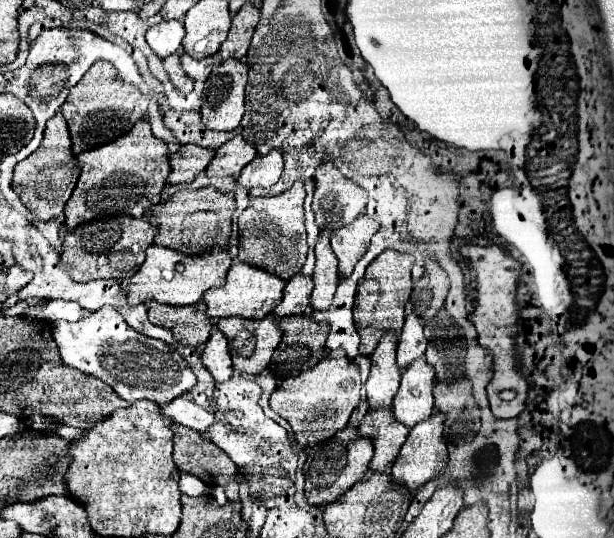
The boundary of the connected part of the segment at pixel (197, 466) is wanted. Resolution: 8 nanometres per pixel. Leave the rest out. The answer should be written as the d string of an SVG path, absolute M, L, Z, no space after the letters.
M173 424L173 432L175 432L175 450L173 450L175 466L179 470L185 470L185 472L191 472L191 474L199 476L209 486L223 486L227 498L231 502L239 502L239 480L237 480L239 470L227 458L227 454L219 446L215 446L209 438L205 438L203 434L197 434L195 430L189 430L181 424Z

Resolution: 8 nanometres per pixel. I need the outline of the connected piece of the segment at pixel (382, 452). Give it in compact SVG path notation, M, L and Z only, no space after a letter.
M391 408L369 410L359 424L359 434L373 438L375 456L371 462L377 462L381 466L381 472L387 468L387 464L395 462L407 438L407 432L407 426L397 422Z

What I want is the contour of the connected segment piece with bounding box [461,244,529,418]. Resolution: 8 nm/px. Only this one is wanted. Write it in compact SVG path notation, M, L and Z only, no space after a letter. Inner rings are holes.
M487 244L485 246L463 246L461 248L463 258L467 260L467 254L473 262L473 268L477 270L477 308L469 316L469 320L475 324L479 332L479 344L493 352L493 366L495 374L493 380L487 386L491 410L497 418L515 418L523 412L525 400L527 400L527 378L519 370L517 362L517 346L515 346L515 336L517 336L517 316L519 316L519 304L517 304L517 286L519 286L519 276L521 276L521 266L515 262L501 246L497 244ZM503 390L517 390L517 398L511 402L505 402L499 398Z

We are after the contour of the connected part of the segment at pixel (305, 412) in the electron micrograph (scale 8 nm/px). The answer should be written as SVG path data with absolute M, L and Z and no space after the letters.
M331 350L313 368L301 372L299 376L289 376L287 380L283 380L283 384L271 394L271 408L279 416L289 420L297 436L297 444L301 448L309 448L345 428L351 412L359 404L359 390L359 366L349 360L345 350Z

